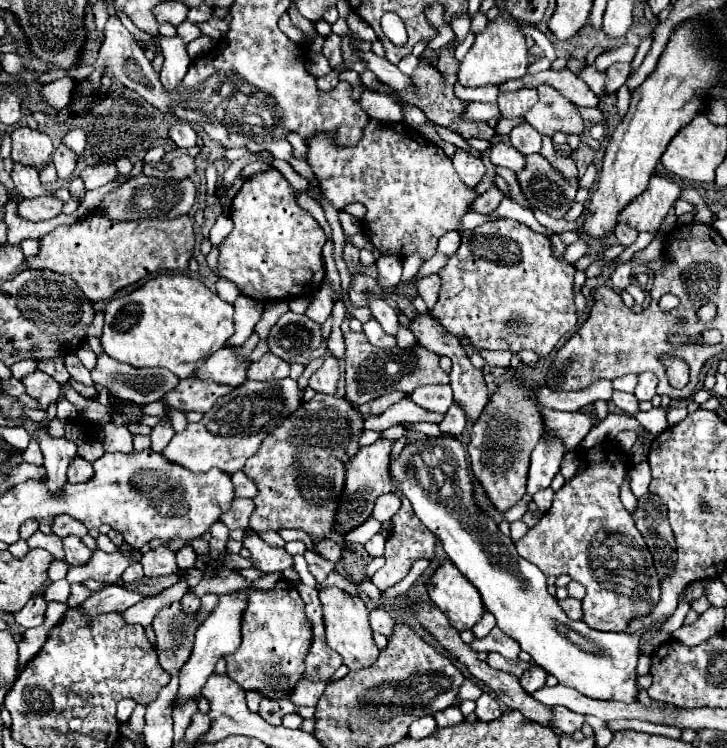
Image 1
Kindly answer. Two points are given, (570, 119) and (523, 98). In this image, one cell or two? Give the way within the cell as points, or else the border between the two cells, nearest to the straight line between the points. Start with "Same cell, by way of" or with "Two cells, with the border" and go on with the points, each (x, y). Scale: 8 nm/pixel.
Two cells, with the border (524, 117), (524, 115), (526, 115), (526, 113), (530, 111), (530, 109), (533, 106), (537, 105), (537, 100), (539, 100), (537, 88)

